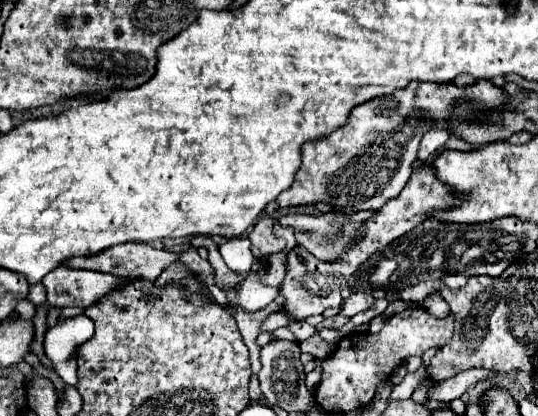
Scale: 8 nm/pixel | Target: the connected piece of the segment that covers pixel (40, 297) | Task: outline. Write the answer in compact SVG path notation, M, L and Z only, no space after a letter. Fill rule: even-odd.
M36 283L36 285L30 285L30 293L28 293L28 299L34 303L34 305L40 305L46 301L46 289L42 283Z

